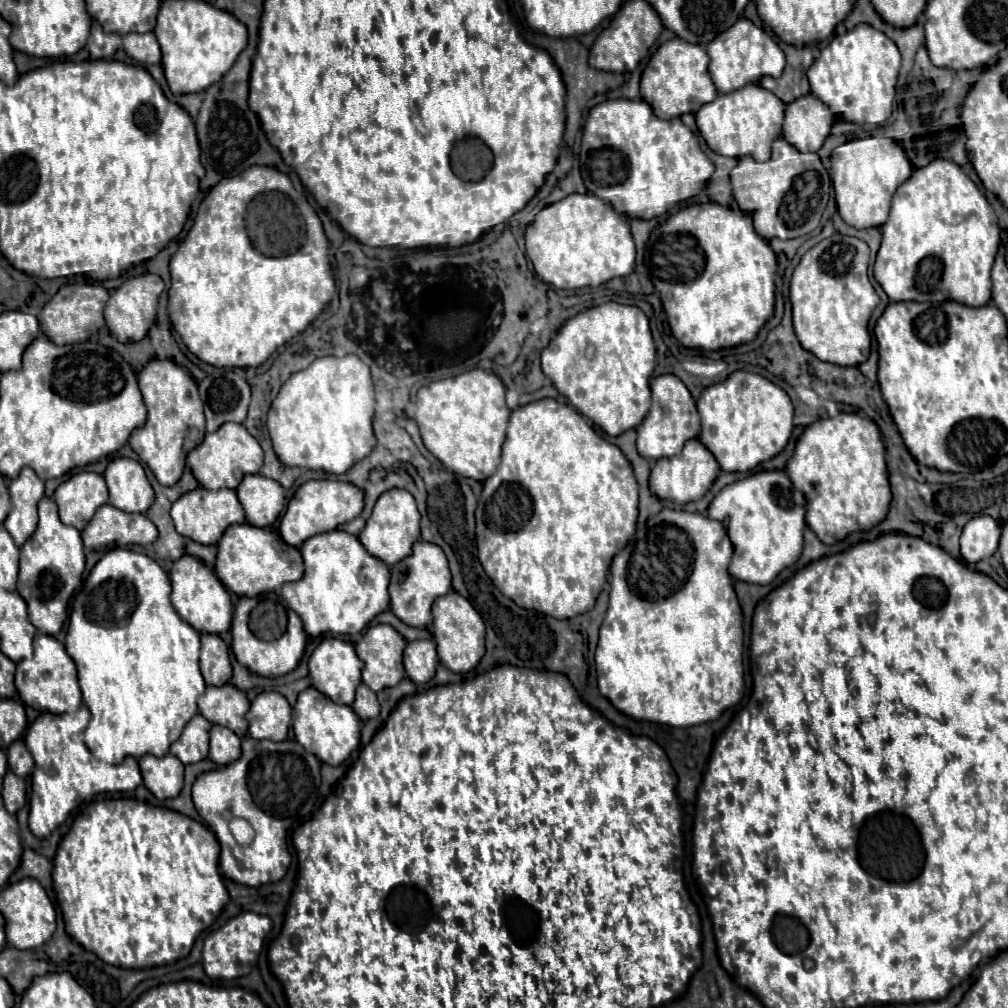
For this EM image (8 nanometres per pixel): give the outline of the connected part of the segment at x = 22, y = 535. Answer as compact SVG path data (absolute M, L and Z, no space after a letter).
M28 467L20 471L16 479L10 479L12 509L4 521L4 527L20 547L36 529L38 501L44 497L44 481Z

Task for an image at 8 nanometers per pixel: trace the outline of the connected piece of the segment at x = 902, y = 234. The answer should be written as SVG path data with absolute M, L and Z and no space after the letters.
M936 159L936 161L928 163L926 167L914 169L912 177L908 181L904 181L904 185L900 185L900 189L896 191L896 197L892 197L890 217L882 225L882 245L878 249L876 263L874 263L874 277L892 301L946 301L946 299L952 299L952 301L960 301L968 307L980 307L990 301L990 287L992 287L990 269L994 265L998 243L1000 243L1000 227L998 227L998 217L996 217L992 205L986 201L986 197L980 193L980 189L974 185L974 181L962 171L960 165L956 165L954 161Z

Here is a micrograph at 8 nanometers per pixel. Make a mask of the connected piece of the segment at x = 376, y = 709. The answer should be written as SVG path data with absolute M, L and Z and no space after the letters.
M360 683L358 689L356 689L356 701L352 703L352 709L356 711L356 715L366 721L366 719L372 719L372 717L378 717L380 713L380 705L378 705L378 699L376 699L376 693Z

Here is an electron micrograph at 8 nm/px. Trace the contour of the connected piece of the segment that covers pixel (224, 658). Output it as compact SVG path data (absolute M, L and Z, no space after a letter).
M202 633L200 671L204 675L206 685L224 685L230 681L232 667L230 667L228 647L218 635Z

